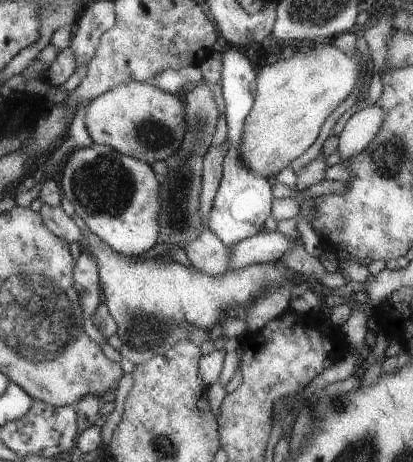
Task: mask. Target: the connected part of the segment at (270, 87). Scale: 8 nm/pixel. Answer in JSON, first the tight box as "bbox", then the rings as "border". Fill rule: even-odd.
{"bbox":[239,39,358,179],"border":[[[333,39],[318,41],[312,48],[296,50],[288,60],[259,69],[256,98],[246,117],[239,148],[249,170],[269,179],[306,152],[326,118],[356,88],[358,72],[358,62],[338,50]]]}

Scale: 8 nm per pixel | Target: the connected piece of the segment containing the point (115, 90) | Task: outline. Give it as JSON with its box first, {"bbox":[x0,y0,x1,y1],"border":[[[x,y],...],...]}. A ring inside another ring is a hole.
{"bbox":[85,79,185,165],"border":[[[130,79],[114,85],[89,102],[85,110],[85,126],[94,143],[108,145],[122,154],[152,165],[154,162],[166,160],[180,148],[185,133],[184,103],[182,96],[164,92],[152,82]]]}

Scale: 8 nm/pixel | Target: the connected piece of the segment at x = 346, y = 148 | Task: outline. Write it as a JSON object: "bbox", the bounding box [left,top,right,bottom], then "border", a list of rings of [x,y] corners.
{"bbox":[337,103,387,163],"border":[[[376,103],[352,114],[339,135],[337,151],[342,163],[348,162],[368,146],[380,130],[386,115],[387,112]]]}

